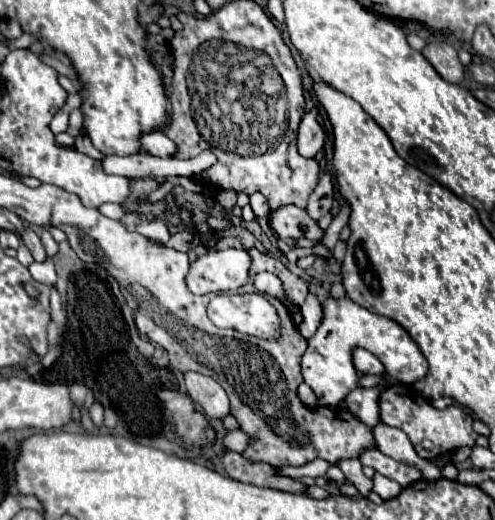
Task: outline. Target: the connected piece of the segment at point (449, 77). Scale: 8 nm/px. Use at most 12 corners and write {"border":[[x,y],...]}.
{"border":[[430,43],[422,51],[448,83],[464,79],[464,65],[448,43]]}

